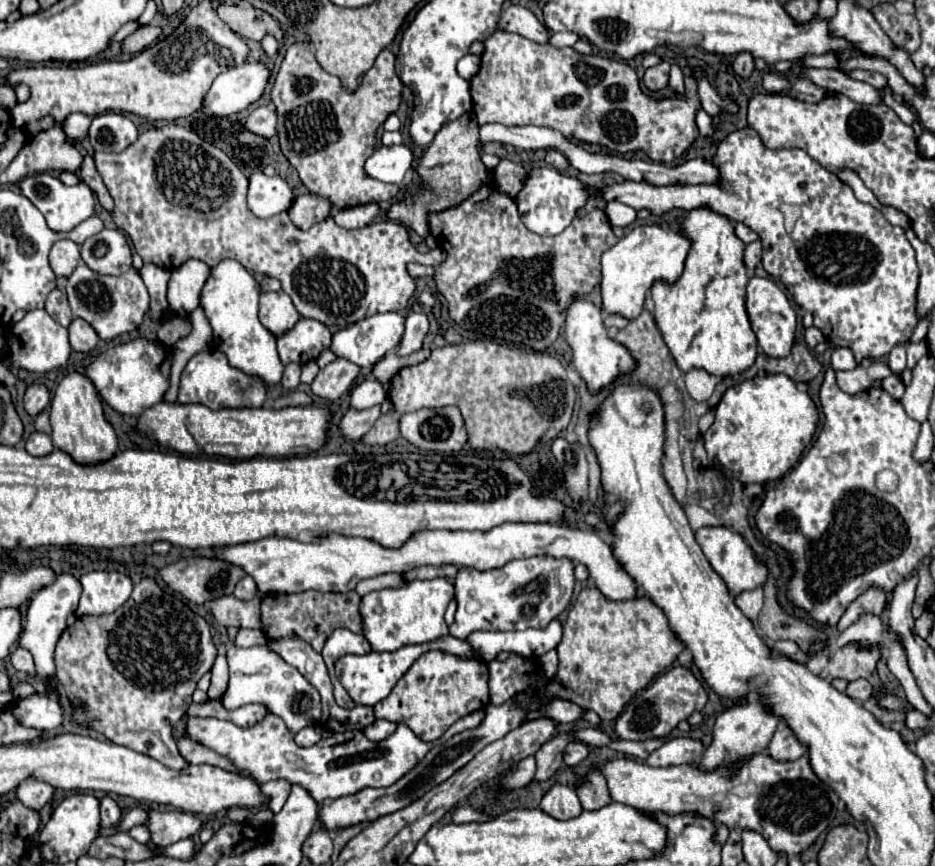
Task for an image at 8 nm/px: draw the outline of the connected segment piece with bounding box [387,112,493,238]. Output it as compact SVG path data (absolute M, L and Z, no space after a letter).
M469 112L453 122L447 122L425 150L417 170L425 186L421 186L421 190L415 196L405 196L405 200L393 204L387 214L391 220L403 222L407 228L415 230L421 238L425 238L429 234L429 214L459 206L465 198L475 194L485 182L493 182L493 172L485 168L485 164L481 162L481 140L475 114Z

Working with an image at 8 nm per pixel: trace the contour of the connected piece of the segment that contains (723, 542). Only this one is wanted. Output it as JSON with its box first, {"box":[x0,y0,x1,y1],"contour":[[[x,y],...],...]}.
{"box":[695,526,767,596],"contour":[[[707,526],[707,528],[699,528],[695,532],[695,536],[697,536],[697,542],[703,548],[703,554],[707,556],[709,564],[723,578],[723,582],[727,584],[727,588],[733,596],[741,594],[743,590],[755,590],[767,580],[767,568],[753,558],[753,550],[747,546],[747,542],[743,540],[741,534],[737,534],[725,526]]]}

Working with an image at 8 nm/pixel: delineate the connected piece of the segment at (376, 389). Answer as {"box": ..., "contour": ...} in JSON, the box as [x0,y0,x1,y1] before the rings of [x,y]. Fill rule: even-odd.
{"box":[351,380,387,410],"contour":[[[363,380],[351,390],[351,408],[355,410],[365,410],[375,404],[383,404],[385,400],[387,394],[377,380]]]}

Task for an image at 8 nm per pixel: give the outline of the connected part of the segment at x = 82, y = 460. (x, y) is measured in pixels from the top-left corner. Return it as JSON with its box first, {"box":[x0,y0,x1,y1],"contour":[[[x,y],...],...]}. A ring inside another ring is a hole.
{"box":[49,372,117,466],"contour":[[[73,372],[73,374],[67,374],[59,382],[53,402],[51,402],[49,416],[51,416],[51,428],[53,428],[53,434],[51,434],[53,446],[57,450],[67,452],[77,464],[93,466],[93,464],[107,462],[109,458],[115,456],[117,452],[115,430],[103,416],[101,400],[93,382],[85,378],[83,374]]]}

